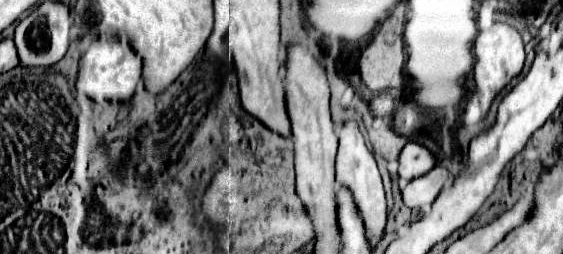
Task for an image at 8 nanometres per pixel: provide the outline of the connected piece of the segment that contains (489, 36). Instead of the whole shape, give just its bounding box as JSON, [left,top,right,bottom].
[474,22,524,112]

